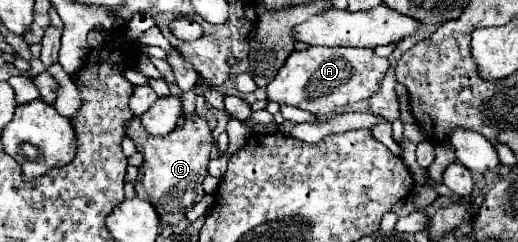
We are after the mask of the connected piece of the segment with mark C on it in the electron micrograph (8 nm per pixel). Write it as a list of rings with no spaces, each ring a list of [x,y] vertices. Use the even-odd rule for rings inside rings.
[[[192,114],[192,118],[186,118],[184,126],[180,130],[174,130],[166,136],[150,136],[142,124],[140,118],[132,118],[128,124],[128,136],[136,142],[138,150],[144,154],[144,164],[140,166],[138,178],[136,178],[136,194],[142,200],[148,200],[156,214],[160,216],[162,226],[176,226],[186,218],[186,212],[196,206],[202,196],[202,180],[206,178],[208,160],[210,160],[210,146],[212,146],[212,134],[210,126],[204,118]]]

